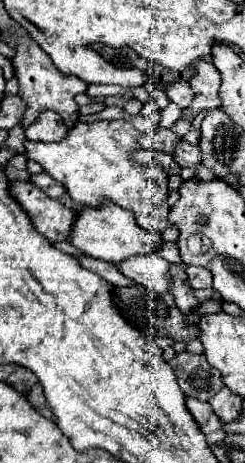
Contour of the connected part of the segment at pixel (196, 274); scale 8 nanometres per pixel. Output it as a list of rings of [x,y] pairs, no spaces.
[[[187,267],[187,283],[193,289],[209,289],[211,287],[211,273],[203,267]]]

